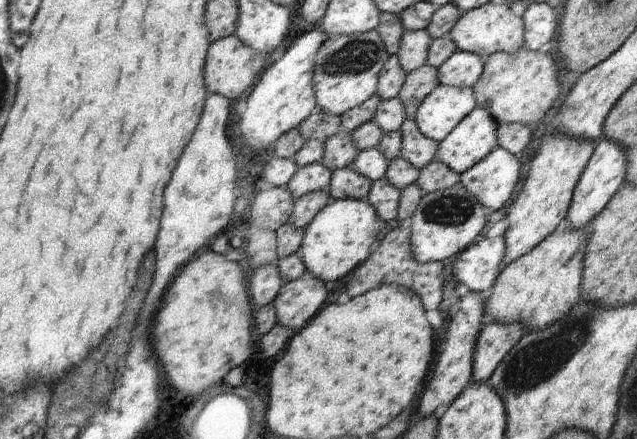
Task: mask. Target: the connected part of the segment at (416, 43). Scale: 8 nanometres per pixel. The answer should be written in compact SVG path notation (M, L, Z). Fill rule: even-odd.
M426 29L404 31L397 56L399 64L406 73L413 72L426 64L428 48L432 40Z

